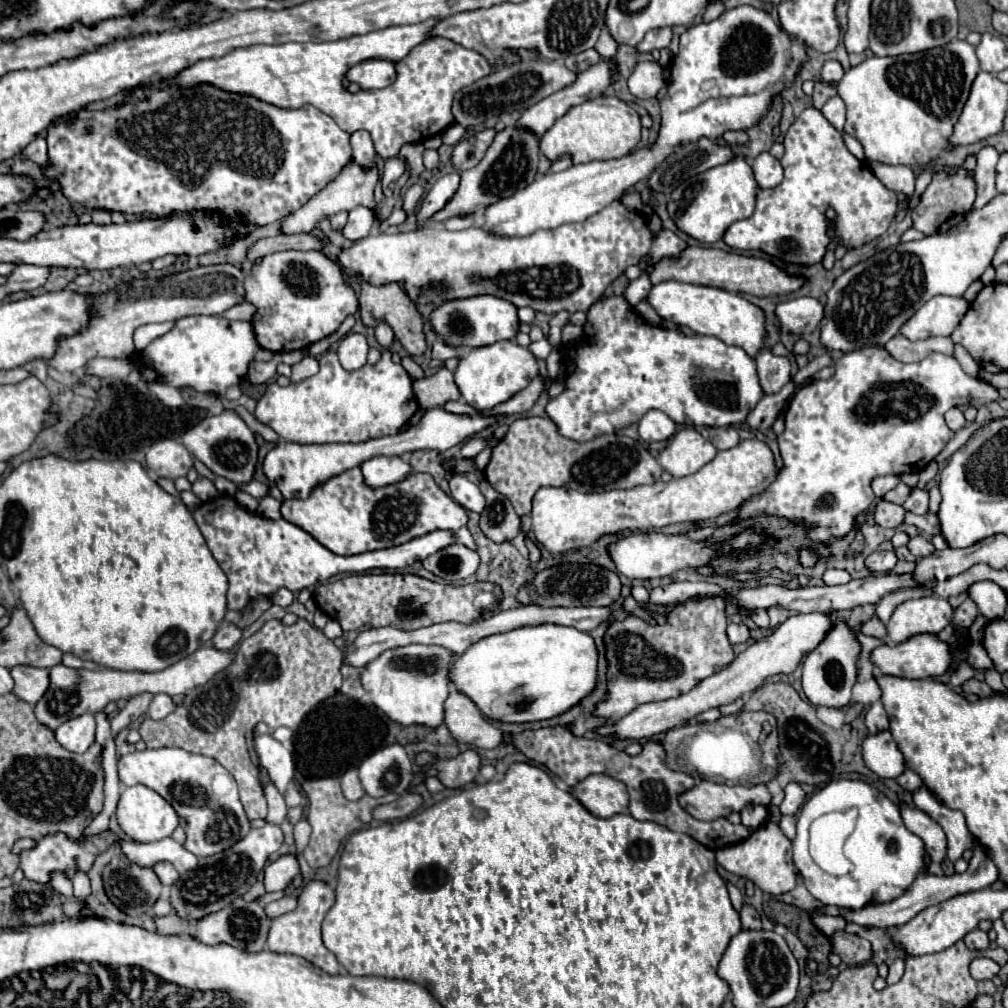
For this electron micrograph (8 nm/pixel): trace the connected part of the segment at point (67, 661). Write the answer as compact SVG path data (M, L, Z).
M69 653L63 655L63 661L61 661L61 663L67 665L67 667L75 667L75 669L79 669L79 667L85 667L85 669L97 669L97 665L93 665L91 661L83 661L83 659L79 659L79 657L75 657L75 655L69 655Z

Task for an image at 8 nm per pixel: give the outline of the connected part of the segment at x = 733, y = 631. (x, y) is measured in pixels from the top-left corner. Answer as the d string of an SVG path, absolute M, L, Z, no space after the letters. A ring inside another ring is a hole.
M741 623L741 625L729 625L727 627L727 637L729 637L729 643L731 645L737 645L737 643L743 643L749 639L749 629Z

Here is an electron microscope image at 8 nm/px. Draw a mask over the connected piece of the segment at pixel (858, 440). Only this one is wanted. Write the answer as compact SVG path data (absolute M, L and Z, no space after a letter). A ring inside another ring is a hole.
M863 347L845 353L835 363L835 375L827 381L811 381L795 391L785 409L785 431L777 437L783 467L775 481L759 495L745 501L741 517L755 513L781 515L791 521L805 519L813 525L811 539L827 543L829 537L845 535L855 517L875 500L871 481L879 475L901 475L925 469L933 461L954 432L947 427L944 414L955 407L955 399L963 403L991 403L999 393L979 377L969 377L955 357L931 353L919 363L901 363L889 355L885 347Z

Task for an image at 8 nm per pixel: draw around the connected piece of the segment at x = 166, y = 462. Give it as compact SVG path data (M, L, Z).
M165 439L149 447L147 467L153 469L159 477L167 477L173 481L177 477L187 475L187 471L193 467L193 457L181 443Z

